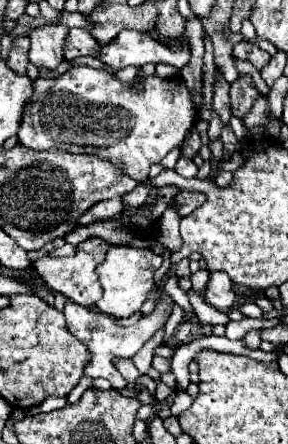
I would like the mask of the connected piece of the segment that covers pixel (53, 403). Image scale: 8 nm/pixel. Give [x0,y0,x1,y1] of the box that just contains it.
[27,396,67,415]

